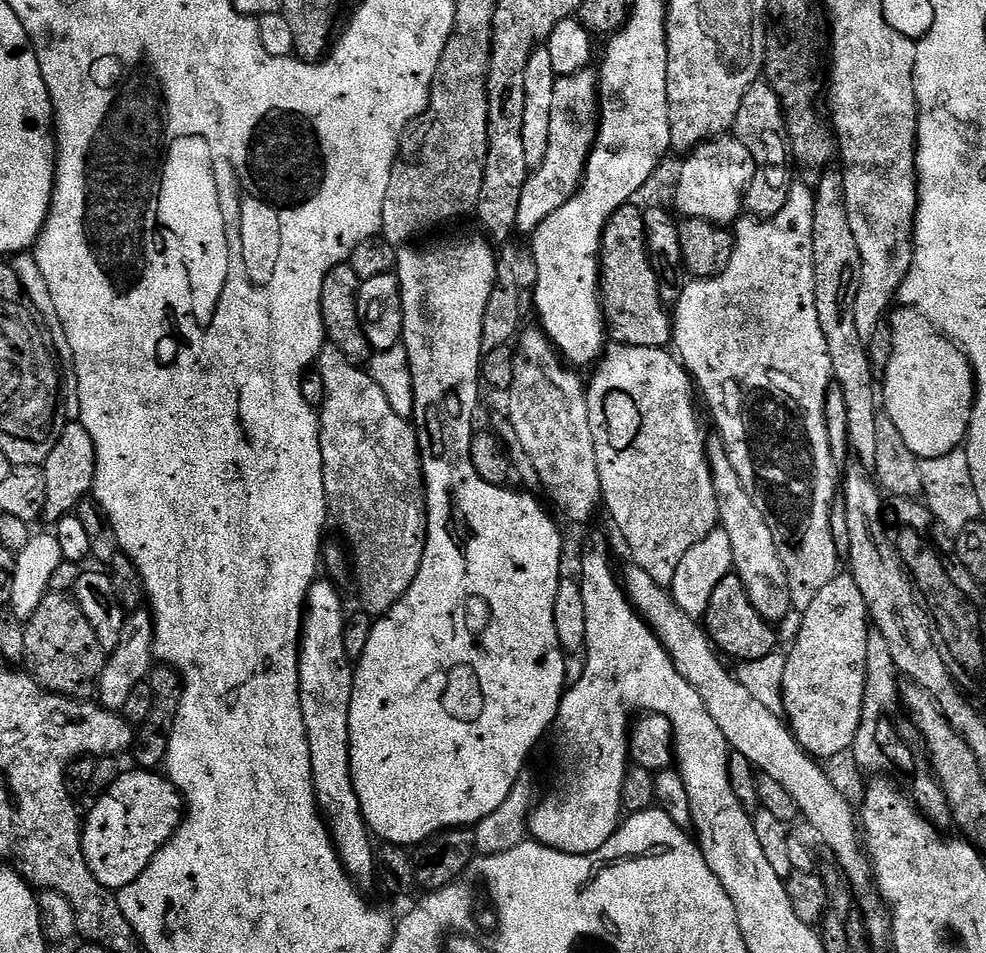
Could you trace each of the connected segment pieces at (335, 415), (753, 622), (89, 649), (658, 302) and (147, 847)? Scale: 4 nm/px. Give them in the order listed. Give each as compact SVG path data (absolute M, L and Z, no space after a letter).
M325 343L324 349L316 358L315 367L320 368L320 384L324 387L324 405L319 405L320 445L322 446L322 466L324 467L324 485L331 519L336 520L338 527L344 531L348 539L348 548L352 551L352 572L356 575L356 592L360 595L359 607L365 614L379 618L387 614L394 605L410 590L414 578L418 574L418 566L422 566L422 554L426 546L426 530L428 529L428 510L424 506L424 472L420 469L420 447L416 441L415 427L407 419L400 417L401 413L390 406L388 395L382 390L379 379L372 376L361 365L353 364L346 354L339 352L334 345Z
M735 574L722 578L722 582L714 586L714 594L710 594L710 606L706 606L706 614L702 618L702 627L717 653L725 657L733 656L736 662L764 658L778 648L776 632L772 629L775 627L761 618L758 610L754 610L742 582Z
M49 591L38 610L27 617L24 633L26 668L41 688L73 698L88 698L97 691L106 654L98 642L98 634L94 634L94 626L86 622L86 614L82 614L71 595Z
M632 202L622 205L608 219L600 239L600 306L613 345L667 349L672 344L673 317L662 302L662 285L650 266L643 211L634 205Z
M156 770L125 771L114 781L108 791L99 797L100 800L86 816L82 824L84 857L88 869L98 878L98 882L109 890L119 890L130 886L150 866L154 854L162 850L162 846L180 828L180 822L186 815L184 798L168 779L167 775Z

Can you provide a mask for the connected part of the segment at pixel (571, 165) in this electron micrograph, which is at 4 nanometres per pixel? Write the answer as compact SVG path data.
M585 70L575 72L569 76L561 76L554 86L554 99L550 102L550 140L546 142L546 156L542 162L535 165L528 181L522 186L522 194L518 202L518 218L515 231L531 234L536 231L543 220L558 206L562 206L580 187L584 173L588 166L588 156L592 152L592 145L596 142L598 127L598 76L595 71Z

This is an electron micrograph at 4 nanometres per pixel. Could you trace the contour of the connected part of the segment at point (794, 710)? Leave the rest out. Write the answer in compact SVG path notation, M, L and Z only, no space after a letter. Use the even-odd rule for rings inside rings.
M838 574L830 582L826 582L826 586L822 586L822 590L818 590L818 595L814 598L814 602L810 602L803 609L804 617L800 620L800 633L796 636L796 641L792 644L792 649L786 652L787 660L785 662L785 677L782 678L781 690L784 693L784 711L786 723L792 729L792 736L797 740L813 758L821 758L820 756L840 756L849 751L854 742L854 734L858 734L858 722L862 722L862 698L864 697L864 683L866 682L866 642L870 631L870 621L868 619L868 607L862 598L862 590L858 590L858 582L854 582L851 574Z

